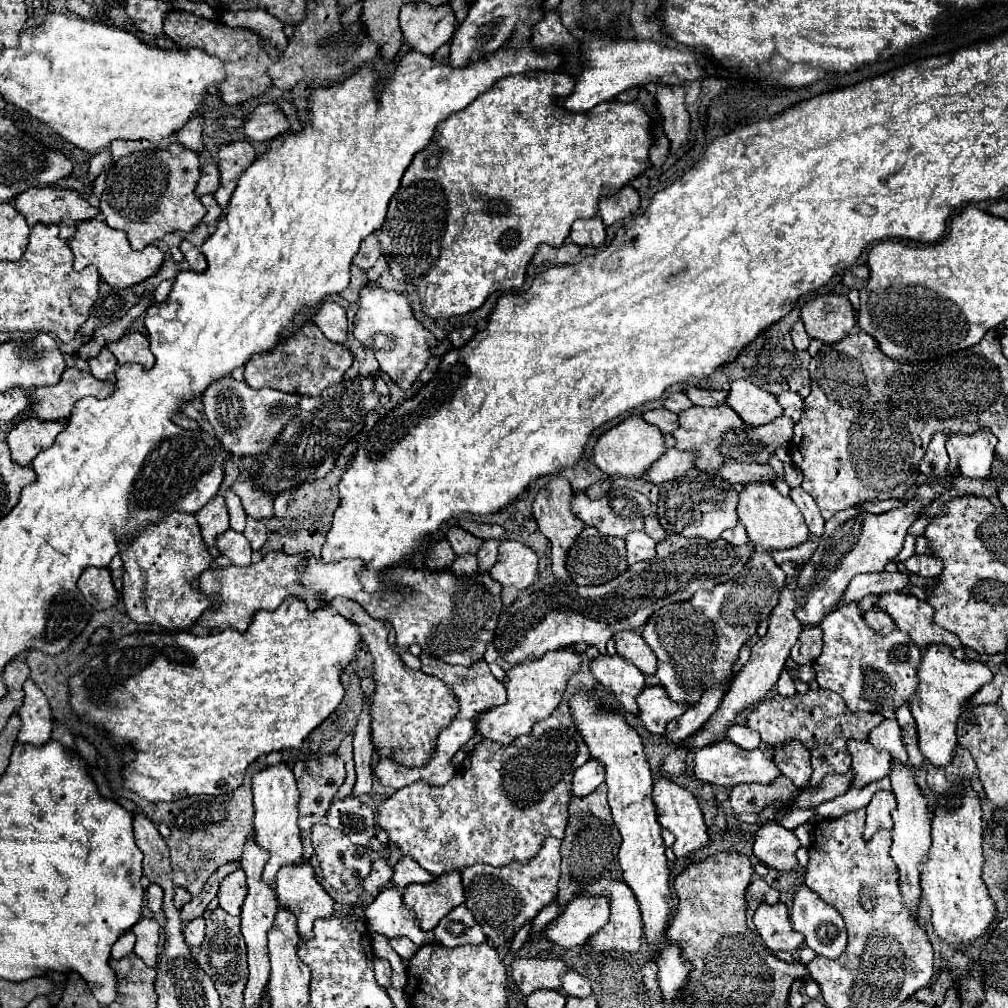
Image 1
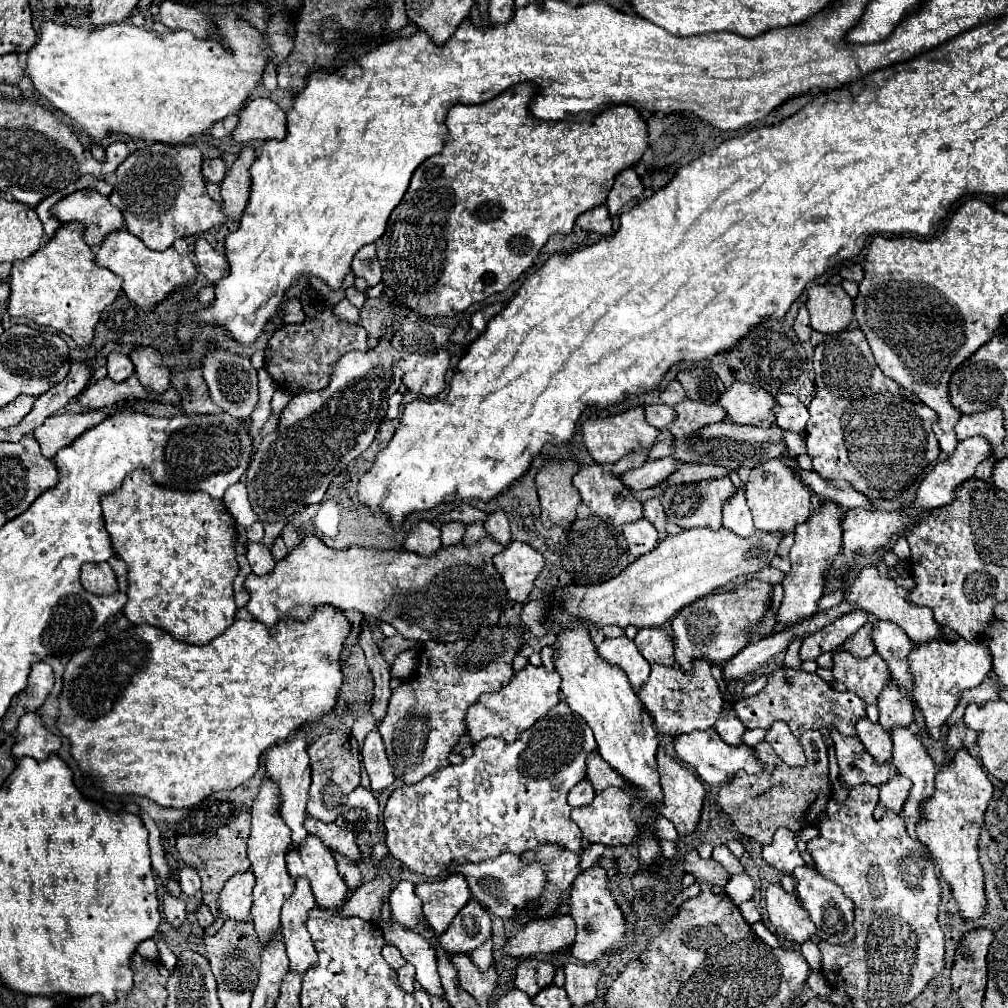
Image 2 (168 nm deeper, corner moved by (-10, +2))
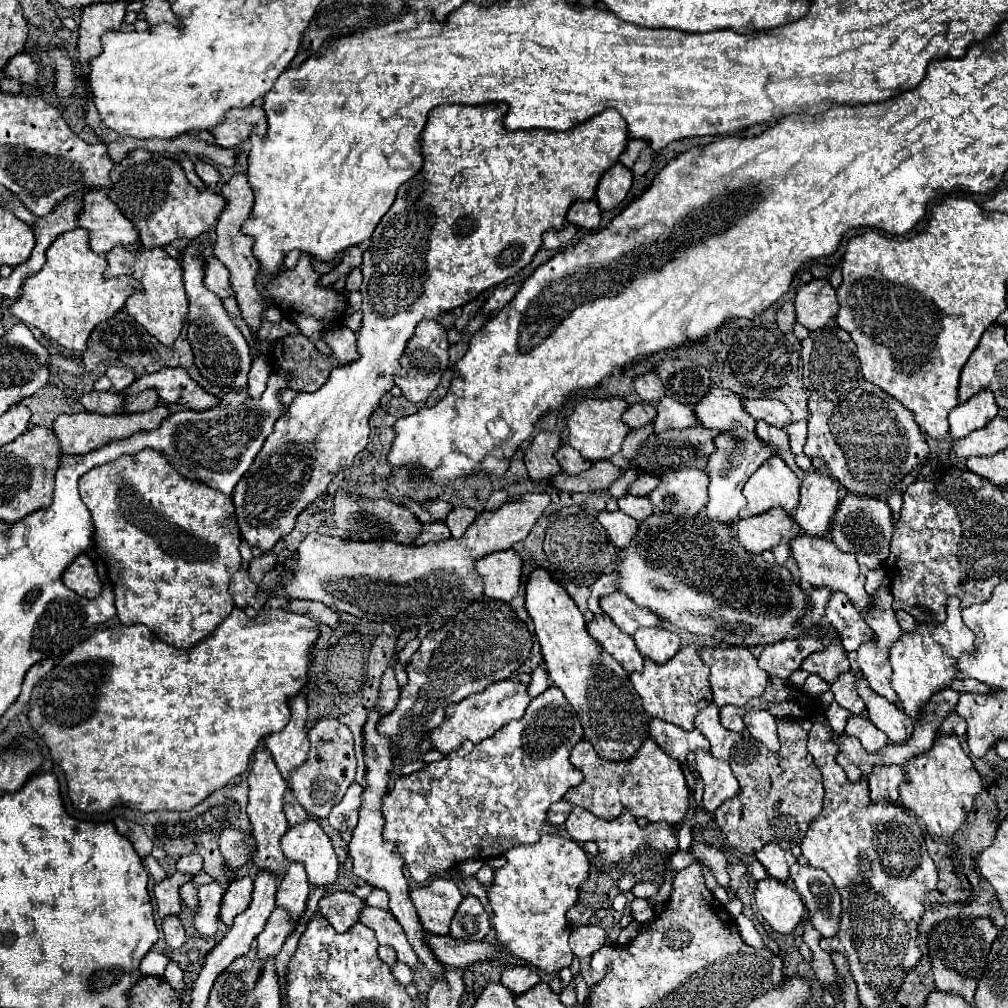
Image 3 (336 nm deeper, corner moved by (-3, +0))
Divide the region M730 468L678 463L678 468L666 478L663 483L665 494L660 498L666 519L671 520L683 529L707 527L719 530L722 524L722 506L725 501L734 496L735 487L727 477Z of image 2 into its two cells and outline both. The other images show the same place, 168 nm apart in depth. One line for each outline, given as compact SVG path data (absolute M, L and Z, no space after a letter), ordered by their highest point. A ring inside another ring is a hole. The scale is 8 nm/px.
M678 463L678 468L672 474L669 474L663 485L679 485L695 483L708 478L727 477L731 471L730 468L714 465Z
M728 477L708 478L695 483L664 486L665 494L660 498L666 519L683 529L707 527L719 530L722 524L722 506L734 496L735 487Z

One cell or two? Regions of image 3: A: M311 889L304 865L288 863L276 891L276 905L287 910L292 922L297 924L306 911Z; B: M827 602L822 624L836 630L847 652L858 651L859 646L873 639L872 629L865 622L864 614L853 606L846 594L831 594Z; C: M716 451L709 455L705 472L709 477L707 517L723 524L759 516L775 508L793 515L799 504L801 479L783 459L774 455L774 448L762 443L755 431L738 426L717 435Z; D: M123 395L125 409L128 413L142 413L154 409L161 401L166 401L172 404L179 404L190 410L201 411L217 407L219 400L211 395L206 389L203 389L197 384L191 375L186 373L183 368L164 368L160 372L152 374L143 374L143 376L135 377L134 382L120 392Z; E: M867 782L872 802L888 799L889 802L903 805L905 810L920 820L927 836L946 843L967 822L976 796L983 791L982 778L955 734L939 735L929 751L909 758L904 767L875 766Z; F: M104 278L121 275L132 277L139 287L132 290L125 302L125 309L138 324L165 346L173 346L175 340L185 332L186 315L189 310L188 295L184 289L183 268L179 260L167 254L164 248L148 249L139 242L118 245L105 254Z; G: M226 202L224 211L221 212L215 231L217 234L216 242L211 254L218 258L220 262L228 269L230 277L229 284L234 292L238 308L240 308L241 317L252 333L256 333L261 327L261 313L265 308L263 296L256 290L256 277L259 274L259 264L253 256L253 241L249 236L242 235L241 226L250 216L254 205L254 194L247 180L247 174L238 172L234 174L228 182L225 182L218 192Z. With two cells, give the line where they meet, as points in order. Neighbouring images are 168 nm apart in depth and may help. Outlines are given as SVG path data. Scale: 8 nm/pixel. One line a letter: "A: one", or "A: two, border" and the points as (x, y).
A: one
B: one
C: two, border (773, 455), (768, 457), (745, 481), (742, 495), (746, 503), (739, 510), (739, 518)
D: two, border (124, 396), (126, 394), (138, 393), (146, 388), (153, 388), (161, 400)
E: two, border (904, 767), (905, 778), (899, 787), (900, 803)
F: one
G: one

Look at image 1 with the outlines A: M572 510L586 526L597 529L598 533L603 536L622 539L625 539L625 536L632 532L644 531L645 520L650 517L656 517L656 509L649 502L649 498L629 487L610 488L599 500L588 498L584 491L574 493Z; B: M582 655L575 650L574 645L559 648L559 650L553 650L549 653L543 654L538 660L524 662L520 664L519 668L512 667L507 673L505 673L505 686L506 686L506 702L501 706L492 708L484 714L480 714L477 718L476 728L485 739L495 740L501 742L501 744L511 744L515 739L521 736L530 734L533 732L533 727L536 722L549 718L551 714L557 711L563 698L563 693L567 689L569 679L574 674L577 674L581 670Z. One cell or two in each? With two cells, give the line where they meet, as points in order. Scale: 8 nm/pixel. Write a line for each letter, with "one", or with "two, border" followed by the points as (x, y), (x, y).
A: one
B: one

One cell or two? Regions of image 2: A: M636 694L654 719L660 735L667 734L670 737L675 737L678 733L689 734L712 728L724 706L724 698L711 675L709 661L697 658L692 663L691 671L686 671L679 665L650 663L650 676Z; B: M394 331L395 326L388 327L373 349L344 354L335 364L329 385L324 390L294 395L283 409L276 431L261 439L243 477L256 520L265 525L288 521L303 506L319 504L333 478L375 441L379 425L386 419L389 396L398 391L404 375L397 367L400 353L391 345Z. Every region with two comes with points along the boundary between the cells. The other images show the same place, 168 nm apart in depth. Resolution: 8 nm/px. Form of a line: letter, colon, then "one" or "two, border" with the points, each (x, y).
A: one
B: one

